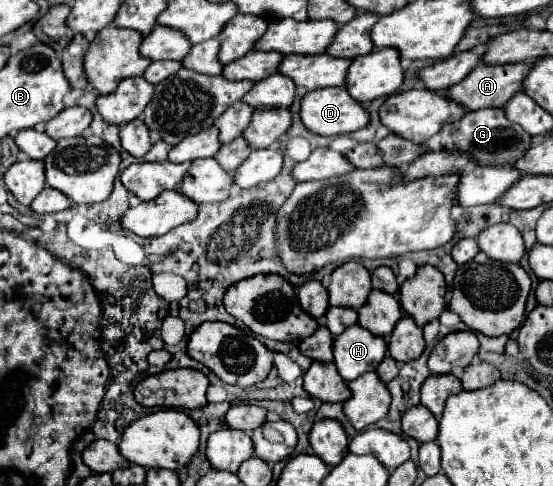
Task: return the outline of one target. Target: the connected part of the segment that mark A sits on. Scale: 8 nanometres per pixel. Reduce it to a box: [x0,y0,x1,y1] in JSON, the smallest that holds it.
[445,62,529,112]

